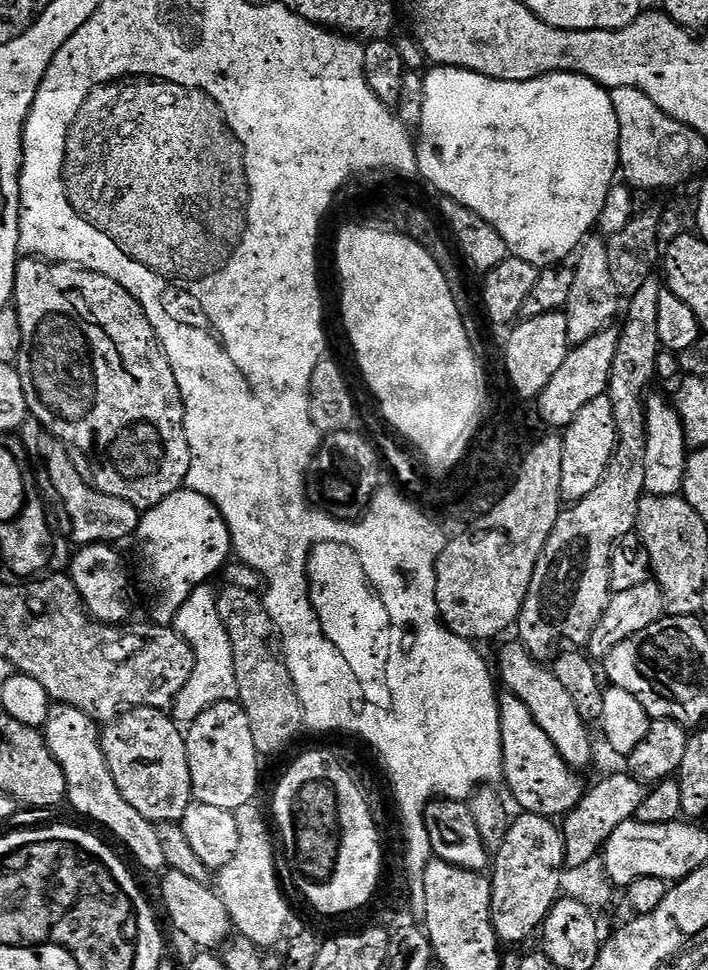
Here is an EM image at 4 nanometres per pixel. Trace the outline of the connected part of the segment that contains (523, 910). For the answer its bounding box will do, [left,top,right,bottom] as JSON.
[490,812,564,945]

